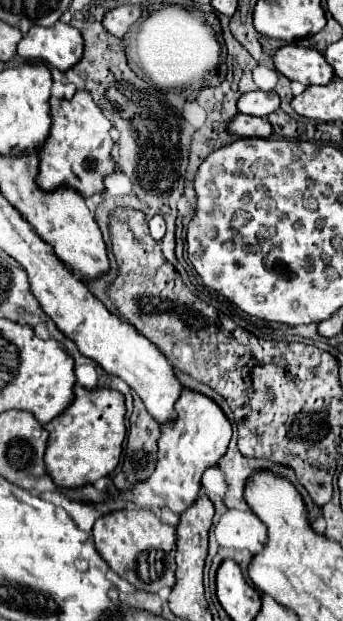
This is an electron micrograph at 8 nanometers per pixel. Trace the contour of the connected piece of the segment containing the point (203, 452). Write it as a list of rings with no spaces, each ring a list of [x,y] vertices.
[[[182,387],[180,397],[176,401],[176,419],[160,425],[158,463],[156,463],[156,469],[154,469],[154,473],[150,475],[148,481],[138,483],[132,491],[116,493],[114,501],[108,499],[108,491],[98,491],[92,485],[86,485],[86,487],[74,489],[74,491],[60,491],[60,493],[70,497],[70,499],[86,497],[88,501],[98,505],[102,511],[124,509],[126,503],[130,501],[130,503],[134,503],[138,507],[148,507],[148,505],[162,507],[162,505],[168,505],[172,511],[182,513],[200,495],[202,473],[212,463],[220,461],[220,457],[226,453],[230,437],[232,437],[232,425],[226,419],[224,411],[218,407],[218,403],[214,399],[206,397],[204,393]]]

